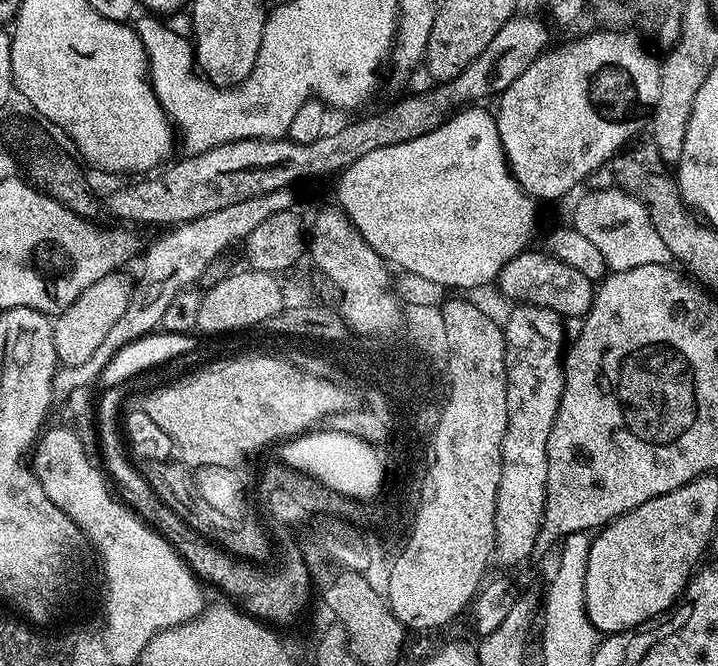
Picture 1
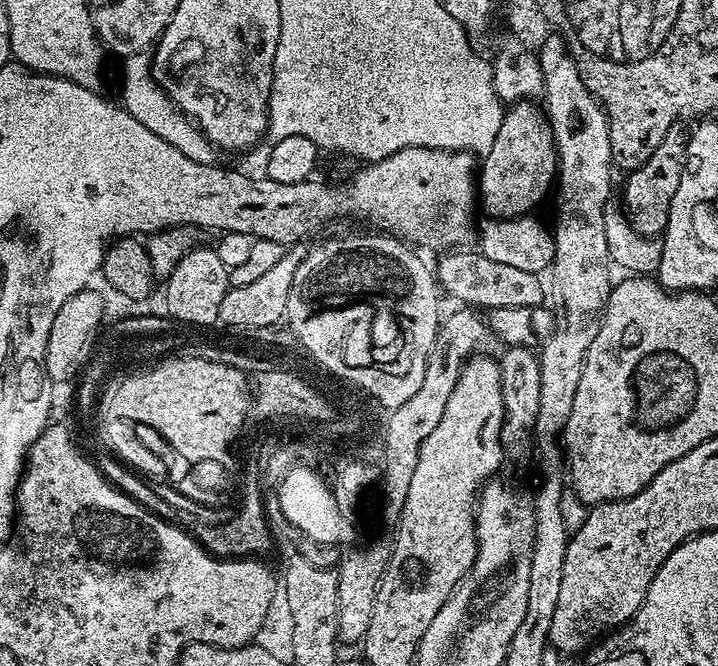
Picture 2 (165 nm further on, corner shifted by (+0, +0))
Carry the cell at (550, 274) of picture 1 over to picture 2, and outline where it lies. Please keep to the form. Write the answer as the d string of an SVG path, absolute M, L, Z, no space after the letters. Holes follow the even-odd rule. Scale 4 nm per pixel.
M452 250L440 260L440 265L435 265L434 275L438 281L439 287L445 293L449 292L456 300L464 306L471 306L476 310L491 310L502 307L526 307L535 309L536 303L540 300L540 279L541 277L534 272L526 270L517 270L514 266L506 266L503 262L490 262L490 258L481 256L479 251L460 252L464 250Z

